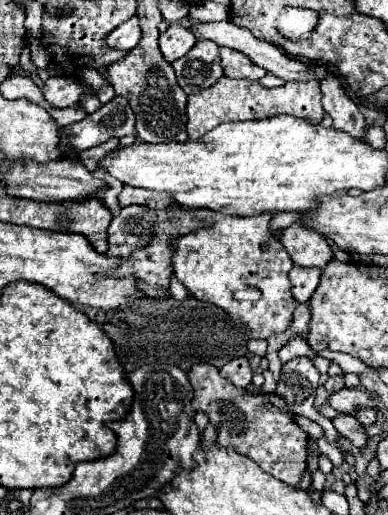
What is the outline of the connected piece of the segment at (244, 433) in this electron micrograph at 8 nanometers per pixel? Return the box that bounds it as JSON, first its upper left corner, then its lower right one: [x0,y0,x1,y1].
[190,365,308,485]

